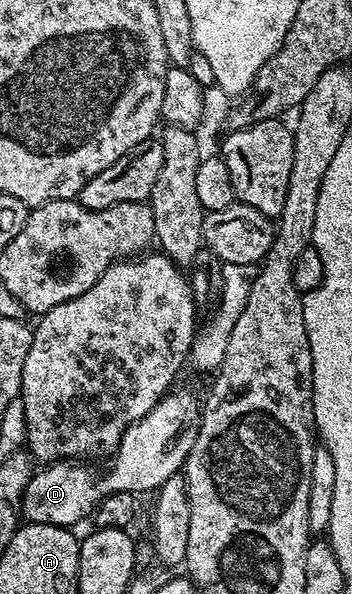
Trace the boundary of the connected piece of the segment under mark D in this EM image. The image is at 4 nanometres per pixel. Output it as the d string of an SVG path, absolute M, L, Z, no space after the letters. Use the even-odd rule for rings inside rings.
M171 390L151 412L144 414L144 418L128 426L113 453L114 461L103 476L97 476L82 462L55 462L39 467L22 495L20 512L25 523L70 528L85 516L87 519L103 496L113 492L153 493L161 484L168 482L168 478L183 471L188 454L196 442L199 419L199 397L197 400L190 392Z

